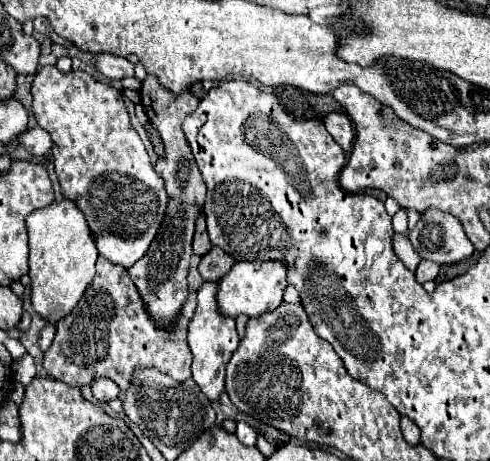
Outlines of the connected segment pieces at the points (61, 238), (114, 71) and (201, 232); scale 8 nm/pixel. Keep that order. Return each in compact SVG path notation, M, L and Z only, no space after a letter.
M65 199L45 209L33 211L27 217L27 233L31 305L47 323L55 325L59 319L71 313L93 281L97 247L93 245L93 237L89 227L85 227L85 217L81 217L81 211Z
M99 53L95 55L95 63L97 63L97 71L101 71L107 79L125 79L135 75L135 65L129 63L125 57Z
M199 213L199 217L195 219L195 235L193 235L193 253L195 255L205 255L211 249L211 241L207 237L207 227L205 227L205 215Z

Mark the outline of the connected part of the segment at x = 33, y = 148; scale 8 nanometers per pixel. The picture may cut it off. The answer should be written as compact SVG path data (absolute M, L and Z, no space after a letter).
M35 127L35 129L25 131L25 133L19 137L19 141L21 141L21 145L23 145L29 153L33 153L35 157L47 155L47 153L51 151L51 147L53 147L51 135L49 135L45 129L41 129L41 127Z

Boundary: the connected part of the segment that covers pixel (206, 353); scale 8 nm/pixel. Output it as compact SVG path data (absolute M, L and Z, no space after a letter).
M205 281L197 289L197 309L195 309L193 319L189 321L189 333L187 333L187 343L189 343L189 349L193 353L193 365L191 365L193 379L211 401L219 399L219 395L223 393L223 389L225 389L225 367L227 367L233 351L239 345L235 319L219 313L215 293L217 293L217 283L213 283L213 281Z

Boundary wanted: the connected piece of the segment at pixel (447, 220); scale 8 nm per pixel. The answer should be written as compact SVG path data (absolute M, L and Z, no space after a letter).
M427 209L427 211L423 211L421 219L409 231L407 237L411 239L413 247L417 249L417 253L423 259L431 259L431 261L437 261L441 265L451 265L451 263L469 259L473 255L473 243L465 235L461 221L457 221L457 217L453 217L453 215L449 215L447 211L441 211L441 209Z

